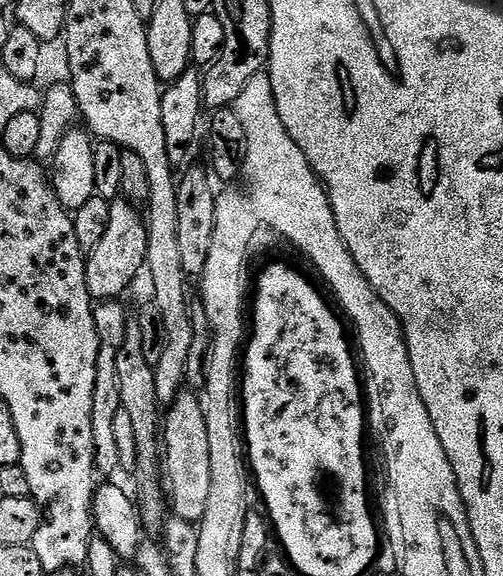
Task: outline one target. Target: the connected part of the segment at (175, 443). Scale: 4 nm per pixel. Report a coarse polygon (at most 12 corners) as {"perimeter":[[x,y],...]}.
{"perimeter":[[202,398],[165,411],[161,451],[174,518],[203,522],[213,473]]}

